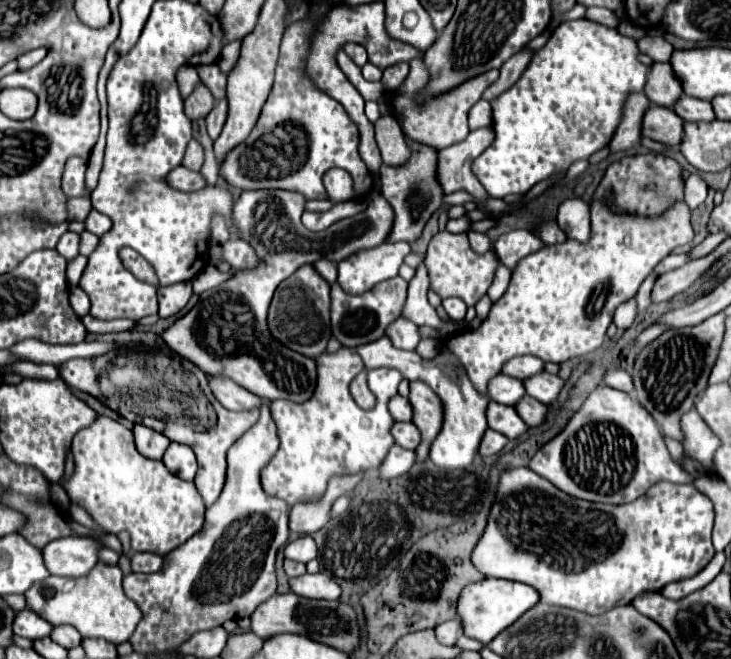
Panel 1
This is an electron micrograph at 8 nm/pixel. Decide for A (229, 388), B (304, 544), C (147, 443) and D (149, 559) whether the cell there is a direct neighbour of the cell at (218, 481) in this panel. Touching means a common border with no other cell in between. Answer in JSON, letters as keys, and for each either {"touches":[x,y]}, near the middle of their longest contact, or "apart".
{"A":{"touches":[235,410]},"B":"apart","C":{"touches":[157,431]},"D":"apart"}

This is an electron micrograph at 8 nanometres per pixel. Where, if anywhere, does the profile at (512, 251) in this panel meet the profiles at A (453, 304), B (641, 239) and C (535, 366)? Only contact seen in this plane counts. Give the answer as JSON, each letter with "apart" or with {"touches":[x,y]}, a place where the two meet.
{"A":"apart","B":{"touches":[526,256]},"C":"apart"}

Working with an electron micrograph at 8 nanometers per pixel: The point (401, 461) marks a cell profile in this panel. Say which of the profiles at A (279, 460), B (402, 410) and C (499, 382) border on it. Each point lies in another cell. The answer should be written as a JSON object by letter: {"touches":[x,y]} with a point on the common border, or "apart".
{"A":{"touches":[385,456]},"B":"apart","C":"apart"}

